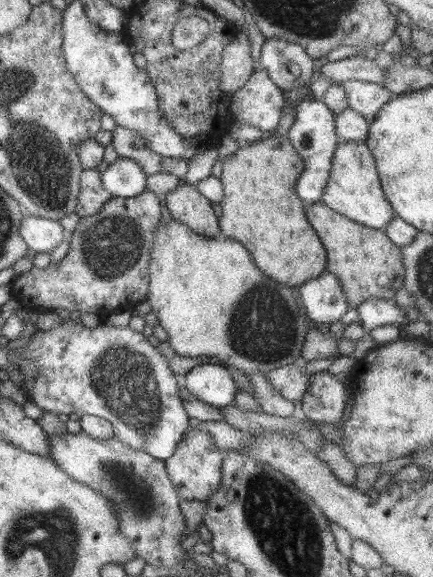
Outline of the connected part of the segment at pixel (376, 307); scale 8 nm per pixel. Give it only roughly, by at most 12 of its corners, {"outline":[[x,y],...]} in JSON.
{"outline":[[365,298],[355,307],[360,325],[395,324],[404,328],[412,315],[403,315],[395,302]]}

